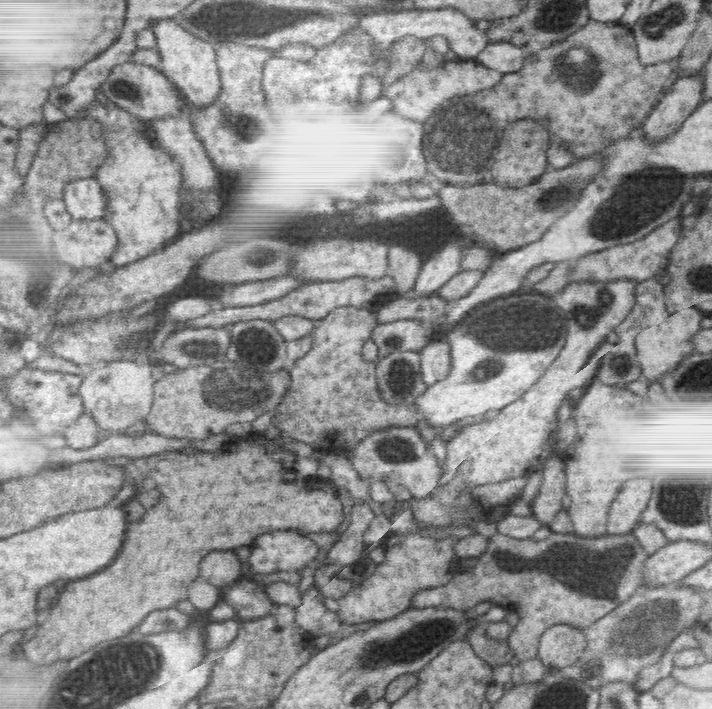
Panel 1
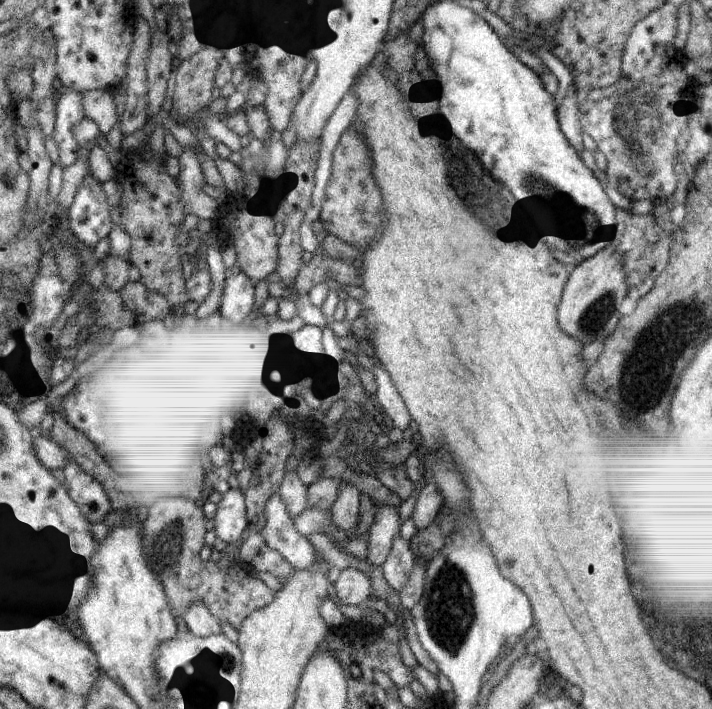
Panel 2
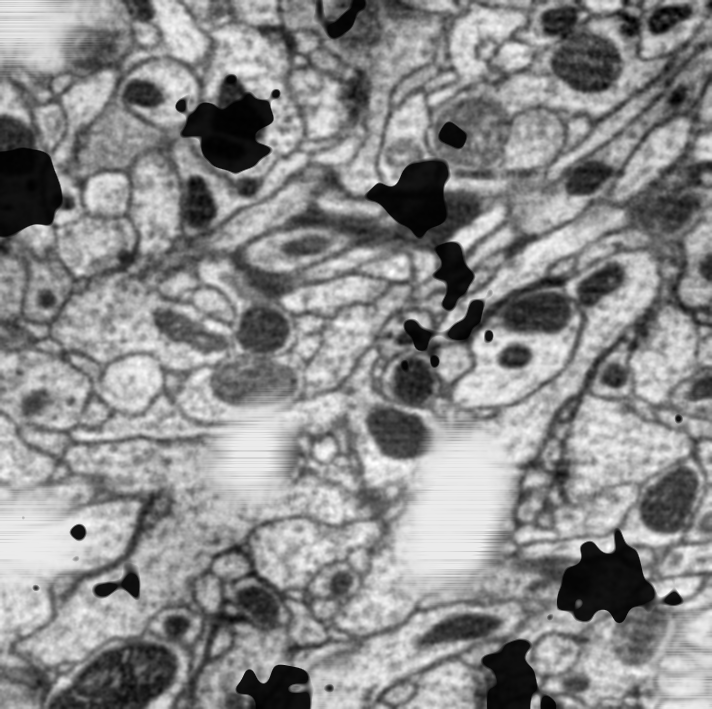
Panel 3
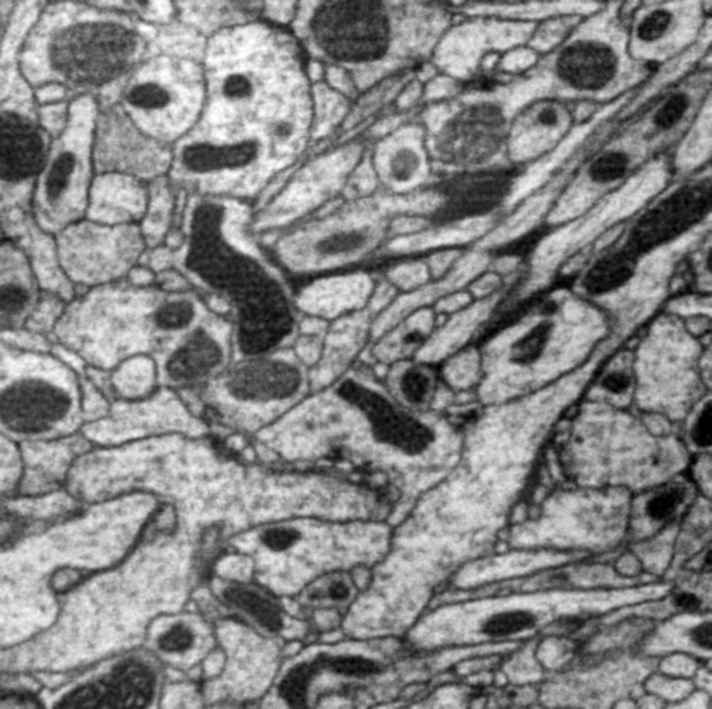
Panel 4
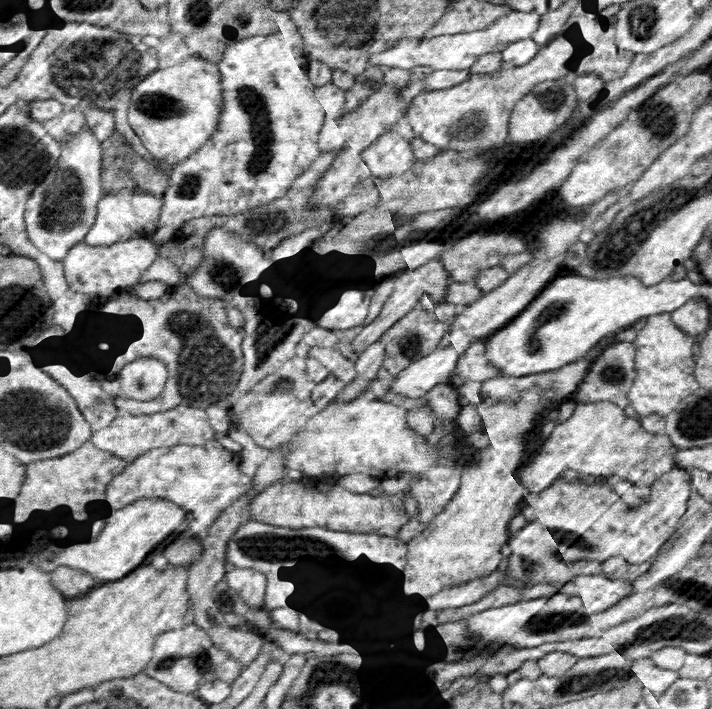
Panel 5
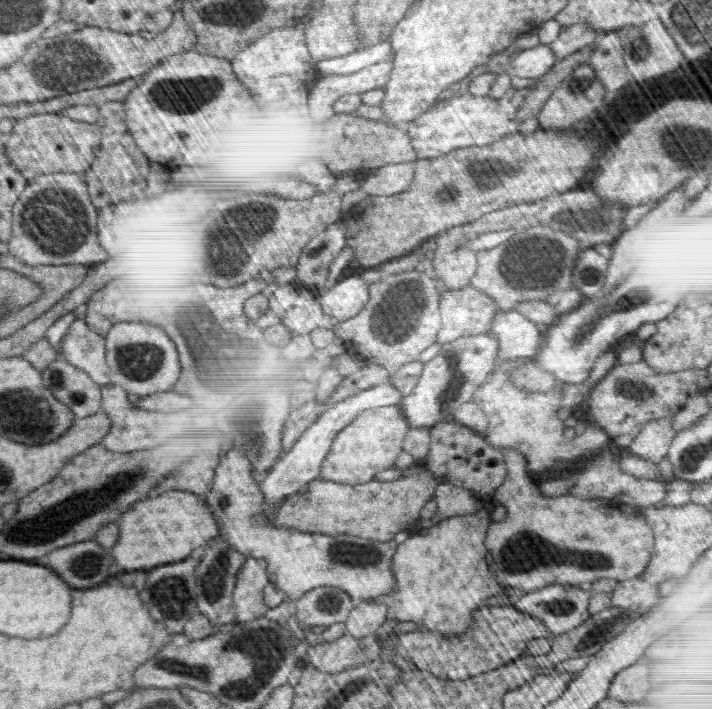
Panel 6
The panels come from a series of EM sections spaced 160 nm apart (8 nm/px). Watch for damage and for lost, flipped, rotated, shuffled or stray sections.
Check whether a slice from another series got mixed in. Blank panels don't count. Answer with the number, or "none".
2

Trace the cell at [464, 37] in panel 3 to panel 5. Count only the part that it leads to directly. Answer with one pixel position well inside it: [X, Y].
[445, 51]

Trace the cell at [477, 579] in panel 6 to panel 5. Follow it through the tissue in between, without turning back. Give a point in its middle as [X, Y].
[463, 543]

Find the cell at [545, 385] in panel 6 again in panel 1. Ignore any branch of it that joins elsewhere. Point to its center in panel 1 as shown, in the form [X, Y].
[435, 359]

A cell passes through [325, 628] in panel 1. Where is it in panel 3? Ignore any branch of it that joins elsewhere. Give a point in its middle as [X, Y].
[307, 632]

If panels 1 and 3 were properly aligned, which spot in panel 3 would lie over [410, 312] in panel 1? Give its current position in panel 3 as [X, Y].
[420, 305]

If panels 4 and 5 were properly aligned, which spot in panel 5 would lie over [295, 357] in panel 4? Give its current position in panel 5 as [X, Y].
[301, 368]

